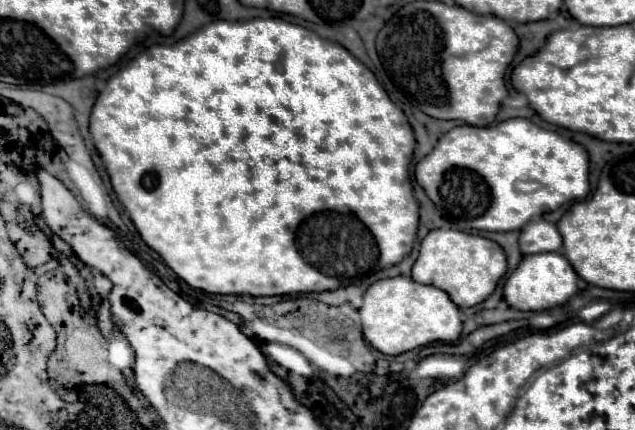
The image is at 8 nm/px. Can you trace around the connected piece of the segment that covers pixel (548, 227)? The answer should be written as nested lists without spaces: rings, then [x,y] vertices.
[[[532,219],[528,225],[524,225],[518,237],[518,245],[524,255],[562,249],[562,241],[556,225],[544,219]]]

